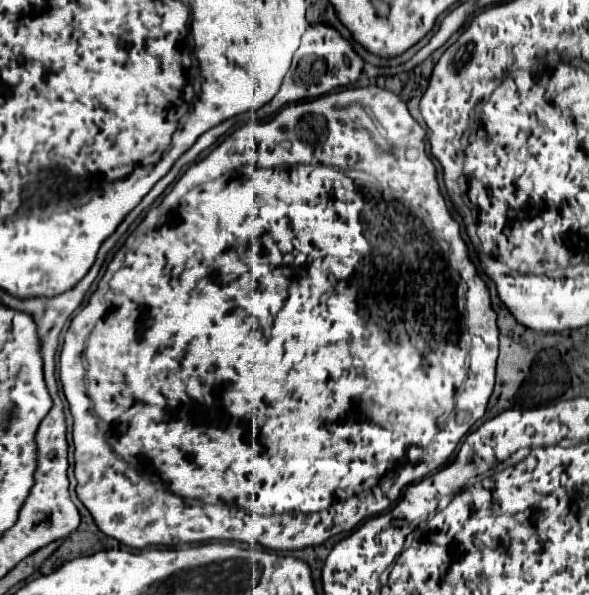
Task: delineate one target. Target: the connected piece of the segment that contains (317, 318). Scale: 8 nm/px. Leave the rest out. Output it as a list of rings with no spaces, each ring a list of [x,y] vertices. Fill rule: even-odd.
[[[377,86],[349,88],[349,90],[341,90],[337,94],[319,96],[315,100],[297,102],[297,104],[281,108],[269,122],[245,124],[243,128],[229,134],[207,158],[193,164],[181,176],[181,180],[173,186],[171,192],[164,196],[161,204],[153,207],[147,213],[143,222],[129,234],[125,244],[116,252],[108,265],[98,283],[97,290],[99,290],[99,286],[105,288],[103,290],[103,302],[105,302],[107,310],[97,320],[95,328],[91,330],[91,334],[85,342],[85,350],[83,350],[85,370],[59,370],[61,384],[63,384],[63,394],[67,398],[67,404],[69,404],[71,416],[73,416],[73,448],[75,448],[73,458],[75,458],[75,478],[77,478],[75,492],[77,492],[77,498],[83,502],[83,506],[91,512],[97,528],[103,534],[107,534],[109,538],[119,540],[121,544],[137,548],[137,550],[141,550],[145,546],[175,546],[175,544],[191,544],[191,542],[208,542],[211,540],[261,544],[261,546],[267,546],[269,550],[301,550],[301,548],[323,544],[327,538],[331,538],[335,534],[351,532],[365,518],[387,510],[399,498],[399,494],[405,486],[409,486],[409,484],[429,476],[431,472],[439,470],[439,466],[443,466],[449,460],[449,456],[455,452],[459,440],[485,414],[489,396],[493,392],[495,360],[497,360],[497,346],[499,346],[499,328],[495,324],[497,314],[491,308],[489,290],[487,290],[485,282],[477,276],[475,266],[469,262],[467,246],[461,238],[459,224],[451,218],[451,214],[447,210],[447,204],[445,204],[445,200],[439,192],[439,184],[435,180],[435,166],[431,162],[431,156],[425,150],[425,130],[411,118],[407,106],[399,100],[397,94],[393,94],[389,90],[383,90],[383,88],[377,88]],[[335,168],[361,168],[363,172],[377,178],[377,182],[379,182],[377,190],[375,192],[363,192],[363,190],[357,192],[357,188],[353,186],[353,180],[347,178],[345,172],[335,170]],[[361,196],[365,196],[365,202],[369,200],[369,206],[387,206],[389,214],[387,212],[373,212],[373,208],[369,208],[369,212],[365,212],[367,204],[361,202]],[[157,478],[165,486],[165,490],[155,488]]]

